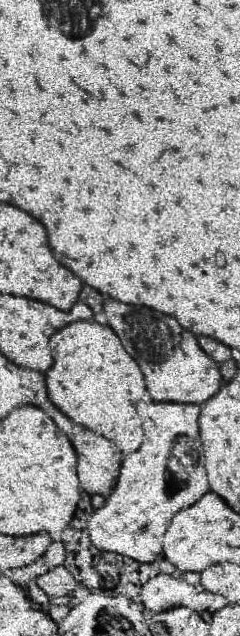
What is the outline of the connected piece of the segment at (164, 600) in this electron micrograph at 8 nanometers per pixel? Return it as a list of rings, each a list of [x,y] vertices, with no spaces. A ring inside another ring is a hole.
[[[157,575],[141,587],[141,601],[149,611],[159,613],[171,607],[187,605],[191,593],[193,593],[193,587],[187,585],[183,579]]]

